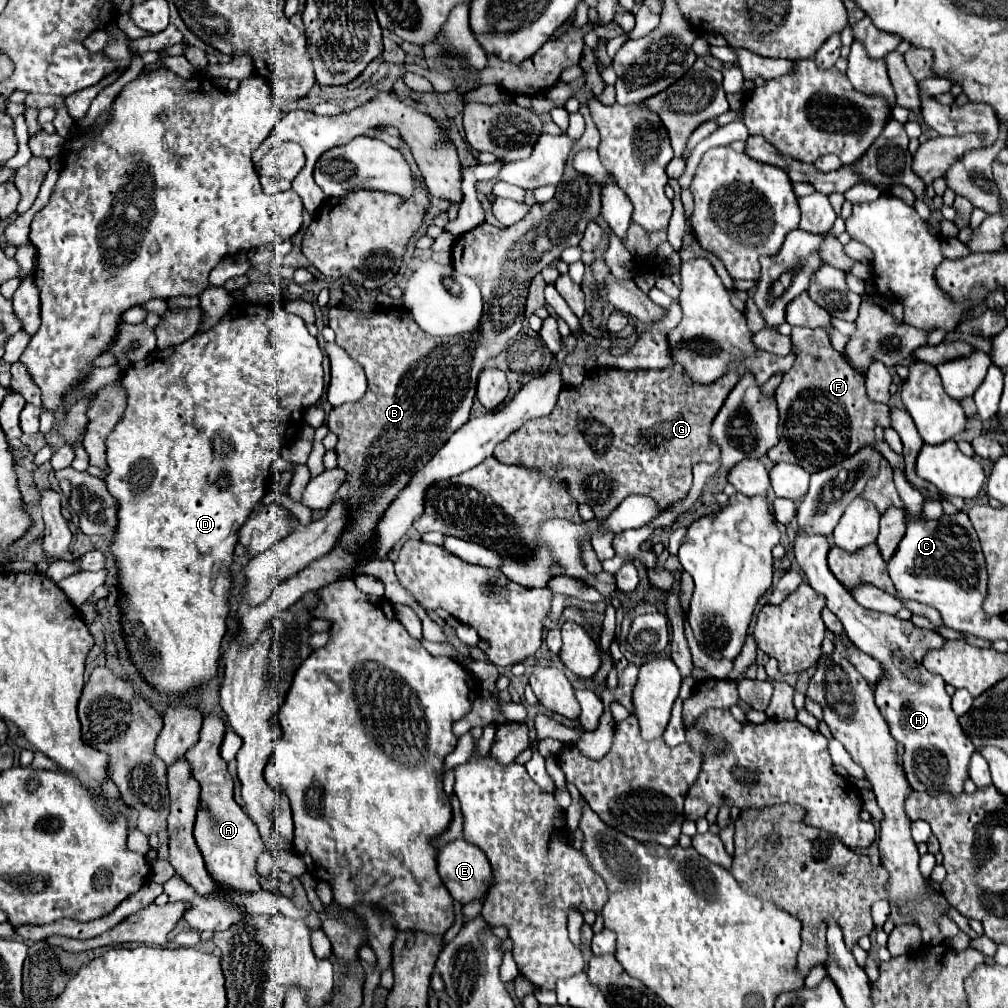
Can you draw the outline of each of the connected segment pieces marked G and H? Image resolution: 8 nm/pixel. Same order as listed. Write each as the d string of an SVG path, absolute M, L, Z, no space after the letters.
M758 350L754 360L746 360L742 368L730 368L722 380L714 384L694 384L682 376L682 368L672 364L662 370L618 370L618 368L592 368L584 376L580 386L566 386L560 392L560 400L550 416L534 418L514 430L506 440L502 440L494 456L502 464L518 464L526 468L536 468L550 478L558 478L568 484L568 492L580 502L590 504L596 520L606 520L606 516L632 494L650 496L658 500L662 512L672 510L676 502L684 500L692 488L692 466L698 462L714 462L720 452L716 444L710 444L710 424L718 414L728 392L740 380L740 376L750 368L756 380L764 384L774 372L788 372L794 356L788 354L778 358L770 352Z
M798 534L794 540L794 556L808 578L808 584L826 596L826 606L840 618L850 642L868 656L874 656L882 668L886 668L886 680L878 680L874 688L876 704L886 718L894 740L904 746L902 764L910 786L920 792L924 792L926 784L938 786L940 790L944 788L946 792L958 796L964 790L970 756L976 752L976 748L960 728L958 716L950 706L950 696L944 690L942 676L934 676L922 666L926 652L940 648L946 640L934 630L914 626L910 620L900 620L898 616L862 608L850 596L850 592L838 580L834 580L834 574L826 564L828 550L830 544L826 536Z

